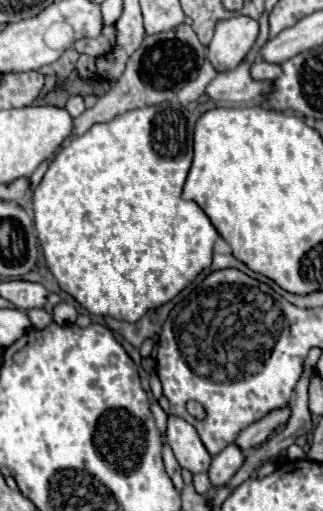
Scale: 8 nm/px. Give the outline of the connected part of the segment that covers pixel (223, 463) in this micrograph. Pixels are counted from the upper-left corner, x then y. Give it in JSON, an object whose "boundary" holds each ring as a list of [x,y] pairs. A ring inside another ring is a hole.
{"boundary":[[[228,445],[224,451],[212,457],[212,465],[208,471],[212,487],[220,487],[232,479],[232,475],[240,469],[244,463],[244,455],[236,445]]]}

